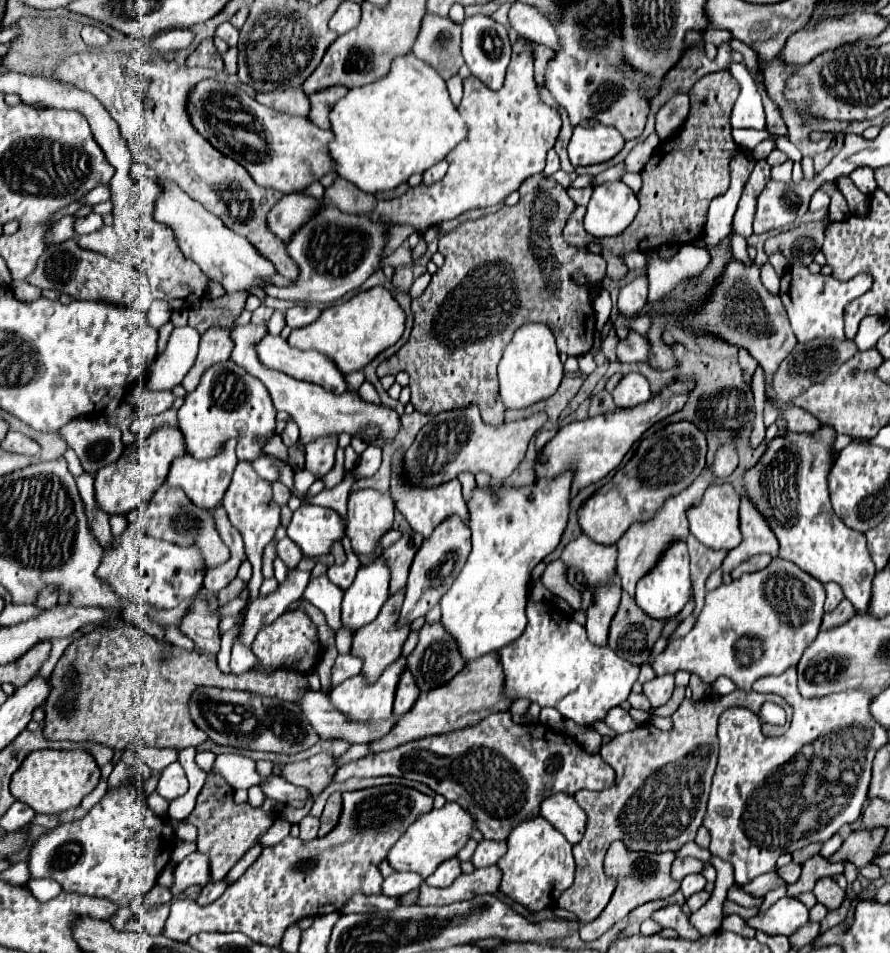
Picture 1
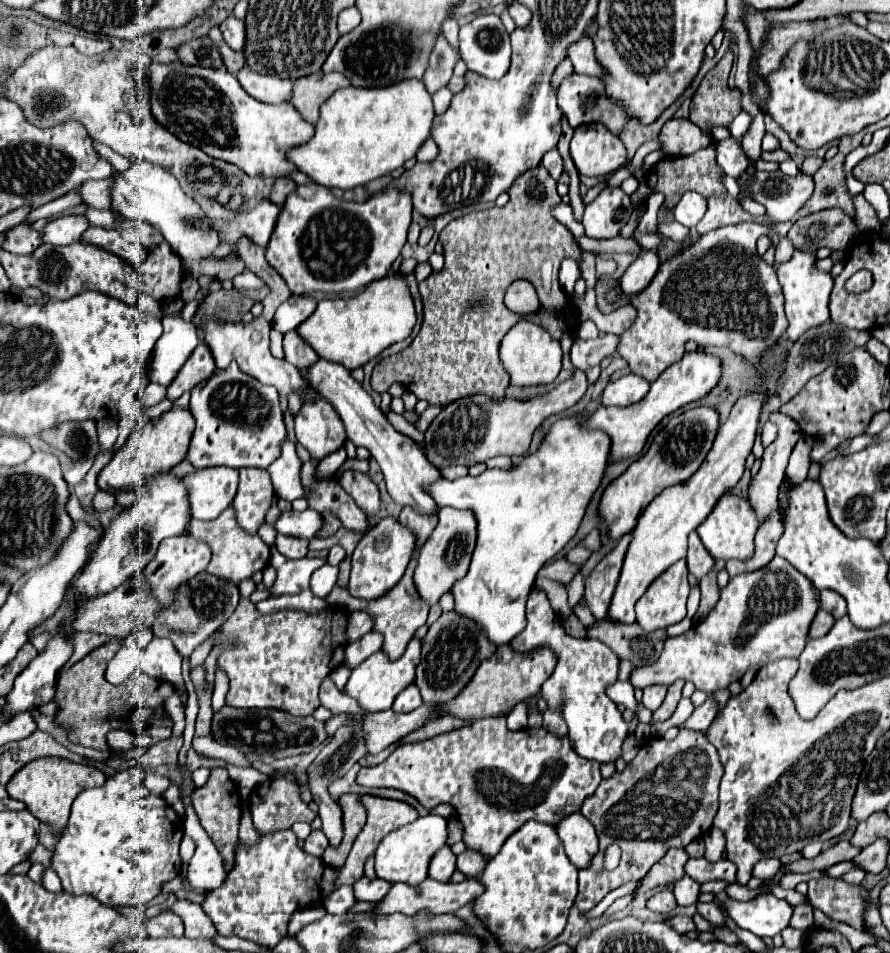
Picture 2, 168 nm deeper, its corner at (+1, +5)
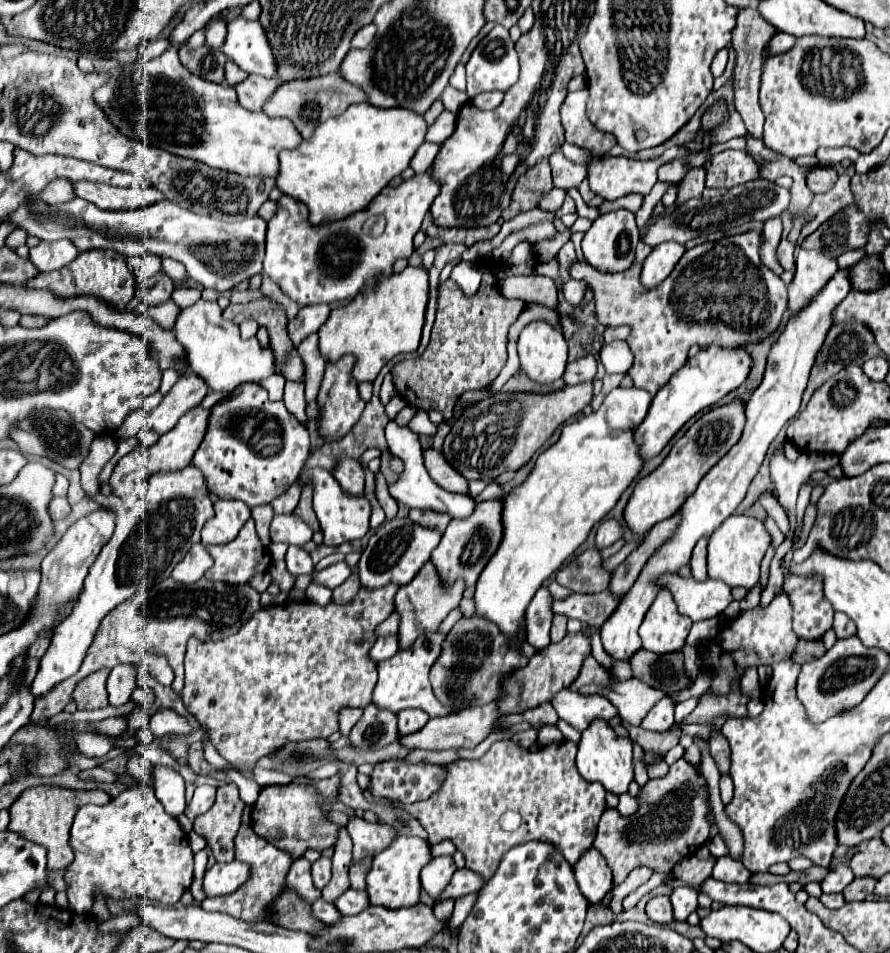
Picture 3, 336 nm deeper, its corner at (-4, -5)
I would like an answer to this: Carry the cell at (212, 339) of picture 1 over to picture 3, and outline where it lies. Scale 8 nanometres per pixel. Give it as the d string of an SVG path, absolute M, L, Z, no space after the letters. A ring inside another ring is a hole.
M192 372L182 376L162 398L160 406L144 416L144 428L154 430L158 436L170 432L174 424L178 424L180 416L186 414L190 408L198 406L206 394L208 386L206 382L202 382L202 378Z

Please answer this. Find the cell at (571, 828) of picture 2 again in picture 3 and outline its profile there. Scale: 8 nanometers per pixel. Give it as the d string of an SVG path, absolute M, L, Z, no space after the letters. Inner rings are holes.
M590 848L590 852L582 856L582 862L578 862L578 866L574 868L574 874L580 892L590 904L598 904L614 886L612 870L596 848Z

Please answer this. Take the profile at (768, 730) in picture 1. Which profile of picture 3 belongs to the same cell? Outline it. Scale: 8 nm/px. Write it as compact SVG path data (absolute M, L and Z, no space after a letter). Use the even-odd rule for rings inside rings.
M684 758L670 766L666 778L650 780L642 788L638 802L640 812L630 818L622 818L618 810L608 808L600 818L598 834L594 840L594 848L604 856L604 860L612 868L614 884L624 882L626 876L638 866L650 866L656 870L654 876L644 886L640 886L638 890L624 898L624 910L630 910L648 890L660 886L664 878L672 872L672 866L686 858L686 854L694 854L698 848L702 848L710 832L710 824L706 820L708 812L706 782L702 774L696 768L692 768Z

